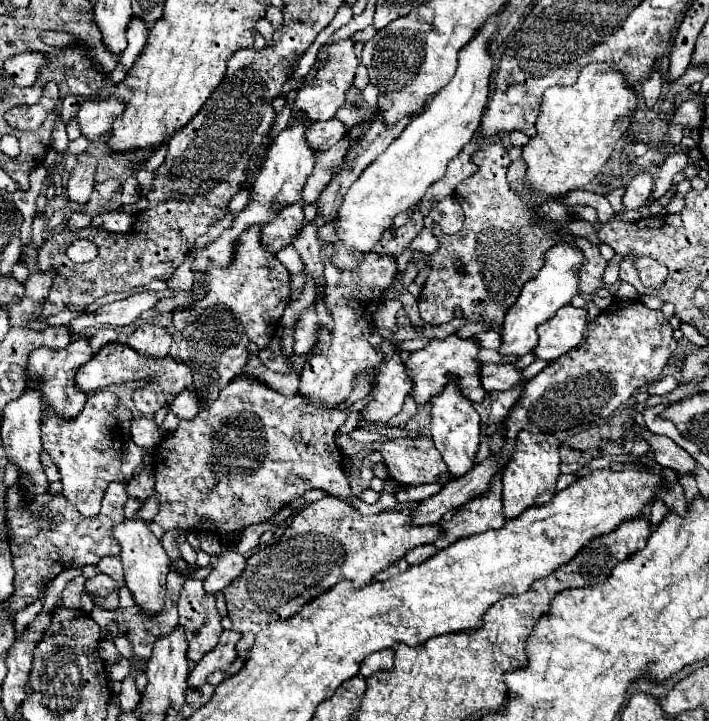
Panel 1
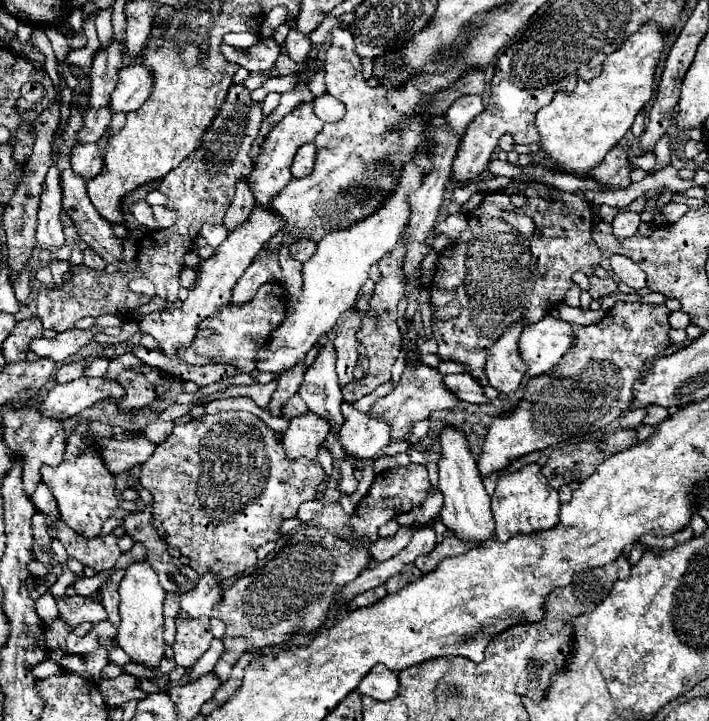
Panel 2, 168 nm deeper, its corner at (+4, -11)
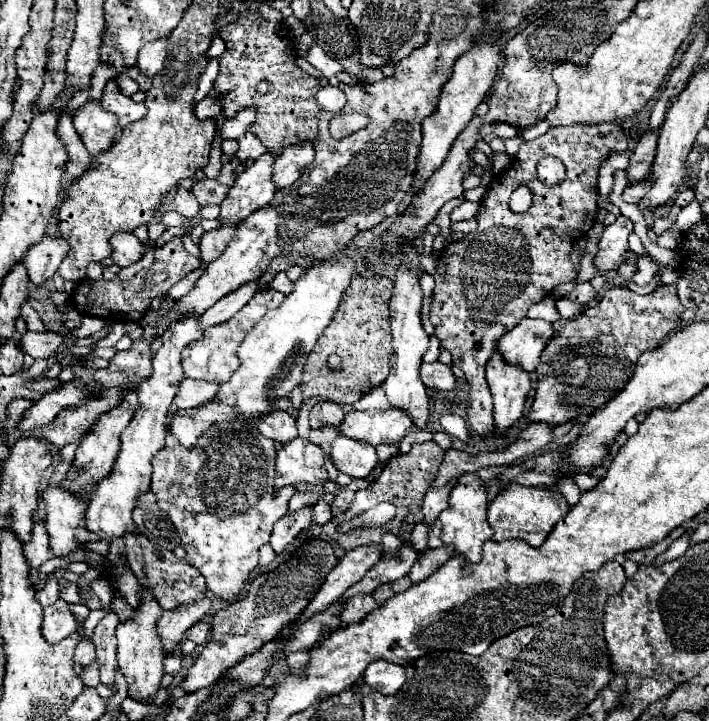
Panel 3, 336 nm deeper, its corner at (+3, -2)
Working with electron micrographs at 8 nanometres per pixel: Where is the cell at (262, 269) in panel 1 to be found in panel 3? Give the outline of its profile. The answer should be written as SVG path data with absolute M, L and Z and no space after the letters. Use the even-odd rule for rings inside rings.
M266 289L256 293L232 319L218 323L214 327L208 327L202 335L202 339L198 339L196 343L190 343L188 347L184 347L182 351L182 365L184 365L184 373L190 379L202 379L208 383L226 383L230 379L230 375L236 371L238 367L238 347L244 341L244 335L266 315L266 311L280 307L280 303L284 301L284 295L274 291L274 289Z

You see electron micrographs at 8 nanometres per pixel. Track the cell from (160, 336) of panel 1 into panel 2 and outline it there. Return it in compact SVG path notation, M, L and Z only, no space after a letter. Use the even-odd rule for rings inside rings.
M127 368L125 372L121 372L117 376L117 380L125 386L127 394L121 400L121 410L123 412L133 412L139 410L147 404L151 404L155 400L155 386L151 382L147 382L145 374L141 374L135 368Z

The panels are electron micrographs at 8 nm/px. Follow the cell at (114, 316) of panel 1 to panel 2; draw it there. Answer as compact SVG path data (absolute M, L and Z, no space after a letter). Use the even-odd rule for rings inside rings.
M93 326L87 330L71 328L71 330L57 334L55 338L37 338L29 344L29 348L41 358L47 356L53 360L65 360L65 358L73 356L75 352L79 352L85 344L89 344L101 332L103 332L101 326Z

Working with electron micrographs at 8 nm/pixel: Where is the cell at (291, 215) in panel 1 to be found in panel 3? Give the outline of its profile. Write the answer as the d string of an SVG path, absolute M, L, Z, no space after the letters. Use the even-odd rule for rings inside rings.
M256 281L252 283L246 283L244 287L232 291L230 295L222 297L214 307L210 307L198 321L200 329L206 329L206 327L212 327L212 325L218 325L218 323L224 323L226 319L234 317L256 293Z

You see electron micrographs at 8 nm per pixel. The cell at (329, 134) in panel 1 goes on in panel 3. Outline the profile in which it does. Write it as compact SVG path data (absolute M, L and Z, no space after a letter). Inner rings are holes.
M310 143L286 147L282 155L276 159L276 163L272 165L274 169L272 183L276 183L276 189L290 187L300 177L302 173L300 169L310 165L312 161L314 161L314 147Z

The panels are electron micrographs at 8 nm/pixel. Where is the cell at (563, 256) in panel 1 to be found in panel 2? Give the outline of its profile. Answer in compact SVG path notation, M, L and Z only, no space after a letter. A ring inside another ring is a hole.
M525 320L511 324L511 328L507 328L487 352L485 374L489 384L501 394L513 394L527 372L527 364L523 364L523 358L519 356L519 336L525 326L529 326Z

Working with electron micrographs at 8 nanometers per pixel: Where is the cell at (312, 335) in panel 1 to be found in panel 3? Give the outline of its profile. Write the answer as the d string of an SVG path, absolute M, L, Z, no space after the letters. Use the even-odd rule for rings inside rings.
M274 409L270 415L264 415L264 419L260 419L258 431L282 445L298 437L296 421L286 411L280 411L280 409Z

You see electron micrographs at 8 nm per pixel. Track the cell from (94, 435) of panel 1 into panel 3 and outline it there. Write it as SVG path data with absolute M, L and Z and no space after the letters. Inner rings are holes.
M60 485L44 491L44 503L46 503L46 531L50 537L50 551L54 557L68 557L72 551L76 551L78 545L86 541L98 541L98 535L84 529L84 511L88 509L86 499L78 499L70 495L68 491L62 491Z

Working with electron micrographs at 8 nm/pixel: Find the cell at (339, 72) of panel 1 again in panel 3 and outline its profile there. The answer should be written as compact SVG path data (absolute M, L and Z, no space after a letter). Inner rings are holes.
M264 153L260 159L254 161L252 167L248 167L236 183L230 187L224 203L220 205L220 223L236 225L244 221L250 213L256 209L264 207L266 203L272 201L276 187L272 183L272 163L274 163L272 153Z

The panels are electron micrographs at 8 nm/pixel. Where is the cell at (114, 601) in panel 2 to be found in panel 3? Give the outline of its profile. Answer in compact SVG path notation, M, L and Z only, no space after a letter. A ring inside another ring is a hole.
M108 613L98 627L94 629L94 647L96 647L96 659L100 663L100 679L106 687L110 689L118 689L114 673L118 669L116 663L116 625L118 625L118 617L116 613Z

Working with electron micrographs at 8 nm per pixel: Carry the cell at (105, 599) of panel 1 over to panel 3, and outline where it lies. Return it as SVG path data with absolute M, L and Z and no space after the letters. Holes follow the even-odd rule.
M58 599L54 605L44 607L42 635L44 639L48 639L48 643L60 643L76 629L78 629L78 623L76 623L76 617L70 613L68 603Z

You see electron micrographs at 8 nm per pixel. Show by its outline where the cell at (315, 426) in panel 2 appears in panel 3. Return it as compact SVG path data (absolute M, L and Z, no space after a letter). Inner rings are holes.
M294 439L292 443L284 445L276 457L276 491L282 487L298 487L300 483L306 485L322 485L328 481L328 473L324 469L322 449L308 439Z

